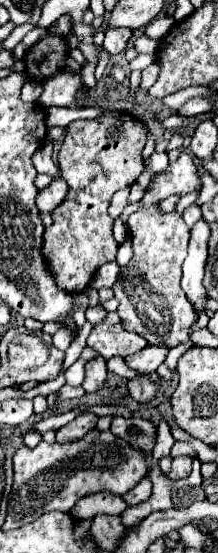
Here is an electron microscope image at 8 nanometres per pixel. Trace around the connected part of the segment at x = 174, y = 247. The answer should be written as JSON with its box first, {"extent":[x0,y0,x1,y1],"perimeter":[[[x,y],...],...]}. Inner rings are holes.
{"extent":[113,205,197,349],"perimeter":[[[153,205],[129,217],[129,235],[133,241],[133,259],[127,267],[121,267],[117,283],[113,285],[119,301],[117,315],[127,331],[143,335],[151,347],[173,349],[189,339],[197,323],[197,313],[181,289],[181,265],[187,255],[189,229],[181,215],[161,215]]]}

